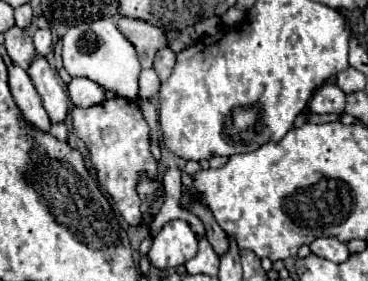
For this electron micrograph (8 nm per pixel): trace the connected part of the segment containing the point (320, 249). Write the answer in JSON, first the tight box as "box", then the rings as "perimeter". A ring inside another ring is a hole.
{"box":[310,237,350,263],"perimeter":[[[320,237],[320,239],[310,243],[310,249],[314,255],[324,257],[324,259],[334,261],[334,263],[342,263],[350,255],[348,247],[342,241],[338,241],[336,237]]]}

